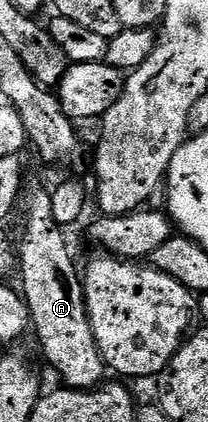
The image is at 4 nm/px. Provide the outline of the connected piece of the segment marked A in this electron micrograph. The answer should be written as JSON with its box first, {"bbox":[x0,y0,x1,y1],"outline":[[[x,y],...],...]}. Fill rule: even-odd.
{"bbox":[16,189,108,390],"outline":[[[27,189],[24,194],[24,206],[26,202],[26,215],[22,218],[22,242],[17,243],[16,249],[18,251],[18,268],[17,273],[22,274],[22,286],[20,285],[20,293],[26,300],[26,306],[30,310],[30,320],[32,323],[32,334],[38,337],[38,346],[42,349],[44,357],[50,361],[50,366],[63,378],[65,385],[71,390],[96,390],[99,386],[103,385],[107,381],[106,374],[108,375],[108,367],[106,361],[102,359],[102,353],[100,348],[96,344],[96,338],[92,332],[92,326],[86,315],[86,294],[82,290],[82,279],[80,277],[80,270],[74,267],[74,258],[70,255],[70,246],[66,243],[67,231],[63,227],[59,226],[56,216],[52,216],[52,193],[47,190],[30,190]]]}

